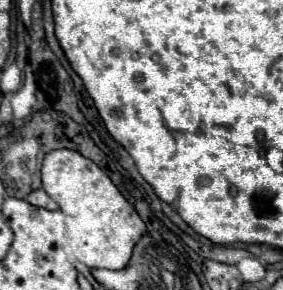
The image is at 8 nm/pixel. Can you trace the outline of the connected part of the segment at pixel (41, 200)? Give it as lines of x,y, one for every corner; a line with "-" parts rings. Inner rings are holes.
42,189
32,191
26,201
28,201
30,205
34,205
34,207
42,207
42,209
48,209
48,211
56,211
56,209
58,209
58,203
56,203
54,199
50,199

